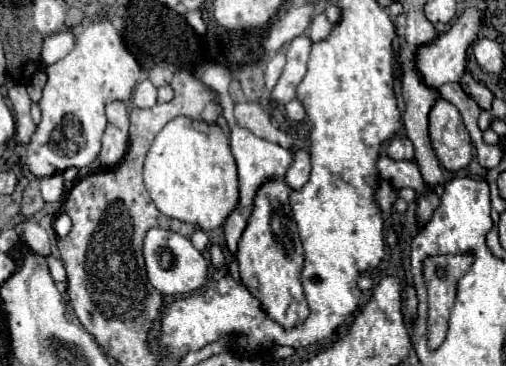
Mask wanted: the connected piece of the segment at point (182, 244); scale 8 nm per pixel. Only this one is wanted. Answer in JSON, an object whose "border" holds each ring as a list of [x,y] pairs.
{"border":[[[152,227],[146,233],[146,237],[144,237],[142,255],[144,255],[144,261],[146,261],[148,281],[162,295],[190,293],[190,291],[200,289],[206,283],[206,275],[208,275],[206,259],[190,243],[190,239],[182,237],[180,233],[174,233],[174,231],[168,231],[168,229],[160,229],[160,227]]]}

